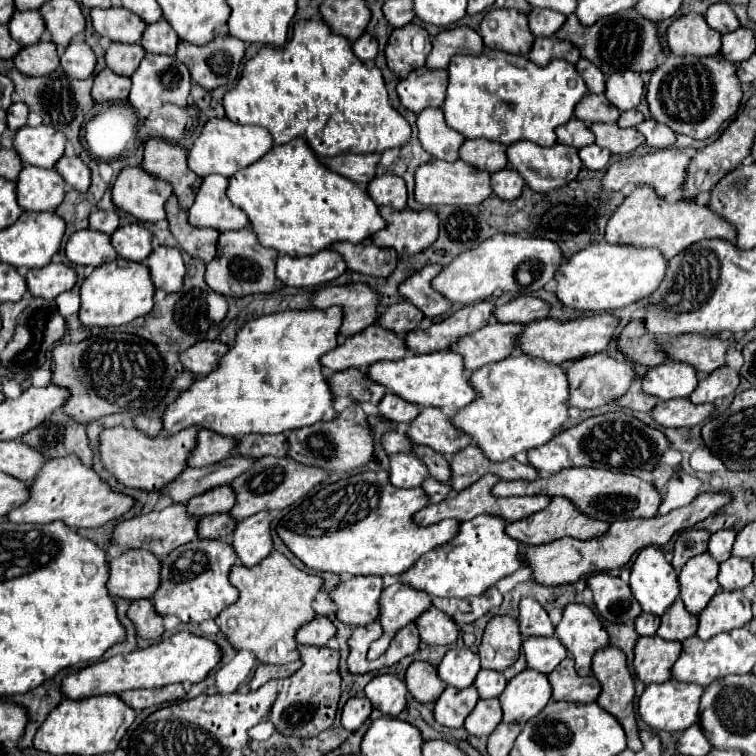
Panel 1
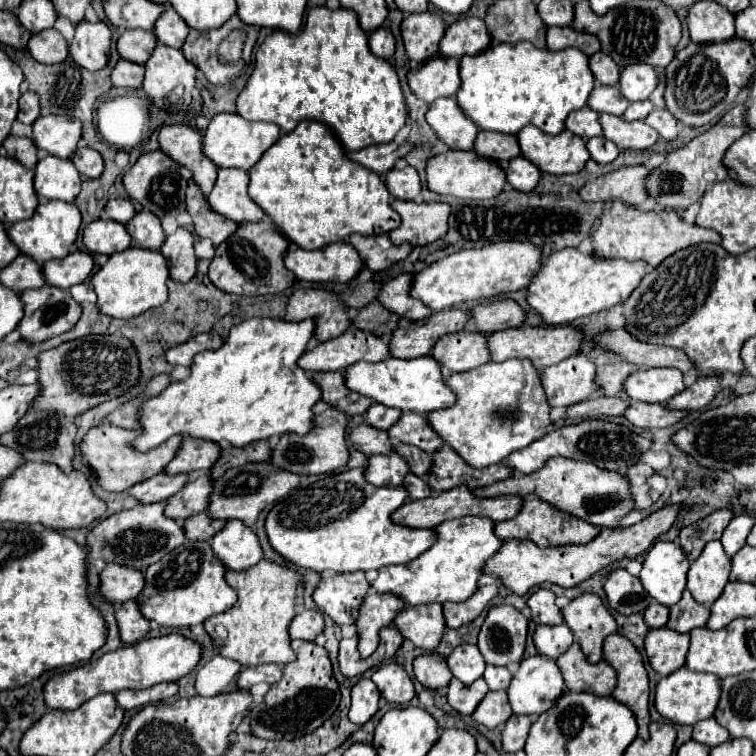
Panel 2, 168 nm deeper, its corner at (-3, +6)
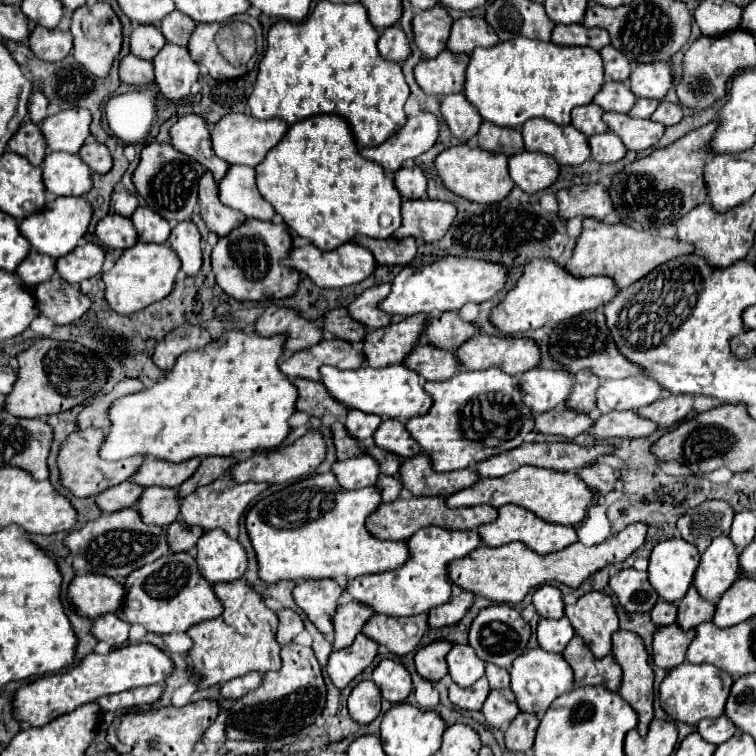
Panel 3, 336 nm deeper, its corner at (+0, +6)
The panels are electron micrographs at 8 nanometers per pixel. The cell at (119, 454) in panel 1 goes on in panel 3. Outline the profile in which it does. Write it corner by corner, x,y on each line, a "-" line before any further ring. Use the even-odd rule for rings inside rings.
86,429
86,431
74,431
60,445
60,453
56,459
58,469
60,469
60,481
74,497
94,497
96,493
102,493
104,489
110,489
122,481
128,481
132,473
144,461
144,457
130,457
122,461
112,461
112,463
102,461
98,457
100,441
104,441
102,429

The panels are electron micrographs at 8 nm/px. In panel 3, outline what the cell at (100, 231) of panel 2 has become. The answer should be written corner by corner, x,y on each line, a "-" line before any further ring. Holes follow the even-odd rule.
118,213
106,215
96,225
96,237
106,249
128,249
136,245
138,235
130,217
122,217

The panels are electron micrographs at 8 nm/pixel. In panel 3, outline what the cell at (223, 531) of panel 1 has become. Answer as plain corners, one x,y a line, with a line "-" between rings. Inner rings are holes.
174,521
166,529
166,533
168,533
168,545
170,545
170,549
174,553
182,553
182,551
190,551
204,531
202,529
192,529
188,525
182,525
182,521

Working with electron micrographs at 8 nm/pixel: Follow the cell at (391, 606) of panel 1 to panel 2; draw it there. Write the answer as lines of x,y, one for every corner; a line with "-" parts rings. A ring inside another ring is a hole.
377,591
367,593
363,601
363,609
359,611
359,619
357,619
359,653
363,657
369,657
377,649
379,631
383,627
389,627
395,615
403,611
403,607
405,607
403,601
399,601
399,597
393,597
391,593
377,593

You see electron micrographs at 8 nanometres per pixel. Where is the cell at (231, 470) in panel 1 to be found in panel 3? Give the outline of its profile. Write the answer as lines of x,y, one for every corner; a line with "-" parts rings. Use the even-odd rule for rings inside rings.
126,481
126,483
120,483
116,487
110,487
102,493
98,493
94,497
94,501
102,513
114,513
118,509
134,507
142,491
144,489
140,489
140,485
132,485
132,481

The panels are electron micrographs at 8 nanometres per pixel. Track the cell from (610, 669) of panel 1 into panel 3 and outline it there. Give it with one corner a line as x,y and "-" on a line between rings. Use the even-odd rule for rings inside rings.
616,631
612,635
612,651
614,651
614,657
618,661
618,665
622,667
624,671
624,679
622,679
622,687
620,687
620,695
632,705
632,709
638,713
638,733
644,737
646,731
648,731
648,725
654,717
654,709
652,709
652,703
654,703
654,671
648,663
648,651
644,647
644,641
642,637
638,637
636,633
632,631

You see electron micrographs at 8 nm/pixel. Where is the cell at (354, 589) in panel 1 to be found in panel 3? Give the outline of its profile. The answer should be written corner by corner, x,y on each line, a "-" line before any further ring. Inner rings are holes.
310,579
296,583
292,591
294,603
306,613
306,617
316,625
316,629
330,639
332,637
332,613
336,611
336,601
344,593
344,587
340,587
332,579

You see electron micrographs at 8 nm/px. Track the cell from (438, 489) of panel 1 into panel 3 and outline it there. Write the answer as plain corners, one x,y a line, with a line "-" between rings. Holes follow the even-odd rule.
380,475
376,481
376,489
382,493
382,501
394,501
400,497
402,485
398,481
398,477
388,477
388,475

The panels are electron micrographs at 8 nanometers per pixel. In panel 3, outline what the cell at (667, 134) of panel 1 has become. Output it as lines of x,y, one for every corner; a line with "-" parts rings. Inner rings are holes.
662,101
662,103
658,105
658,109
652,113
650,119
652,119
652,121
660,121
660,123
664,123
666,127
676,125
676,123
682,119
682,107
680,107
680,103

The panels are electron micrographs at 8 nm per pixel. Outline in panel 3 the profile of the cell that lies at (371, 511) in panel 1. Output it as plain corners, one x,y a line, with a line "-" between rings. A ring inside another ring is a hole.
316,473
306,479
300,479
268,497
262,497
252,505
252,509
246,513
246,531
252,541
252,547
256,551
258,561
258,577
272,585
284,579
356,579
360,575
370,573
384,573
390,569
398,569
402,561
408,559
408,549
404,549
406,543
400,541
380,541
372,537
366,527
364,519
376,511
382,497
376,487
358,489
358,491
346,491
336,485
336,477
330,473

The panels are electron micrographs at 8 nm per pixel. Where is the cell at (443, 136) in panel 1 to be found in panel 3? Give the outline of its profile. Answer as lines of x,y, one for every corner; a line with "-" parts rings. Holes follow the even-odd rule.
462,93
446,95
440,105
440,111
442,111
452,135
458,139
464,139
464,141
472,139
482,125
482,117
480,117
478,109
472,103
468,103
468,99

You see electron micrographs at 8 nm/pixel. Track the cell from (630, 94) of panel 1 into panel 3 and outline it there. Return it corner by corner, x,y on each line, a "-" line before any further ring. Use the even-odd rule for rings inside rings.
666,61
638,65
628,79
632,93
636,97
658,99
658,101
662,101
666,97
672,81
674,81
674,69

